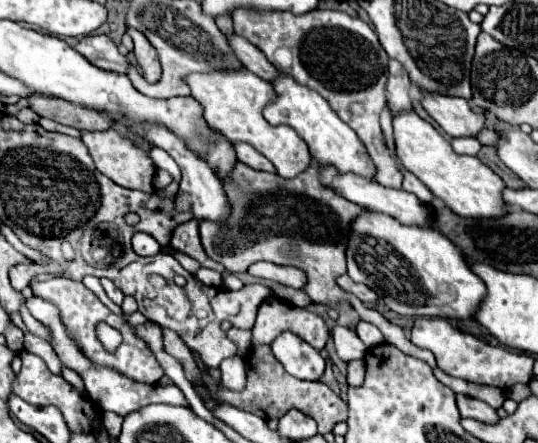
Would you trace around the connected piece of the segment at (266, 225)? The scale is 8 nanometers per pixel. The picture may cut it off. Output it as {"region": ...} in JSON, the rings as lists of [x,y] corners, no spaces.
{"region":[[[236,163],[232,171],[232,183],[224,183],[226,195],[232,205],[232,215],[226,225],[218,225],[212,221],[200,221],[200,237],[206,255],[218,263],[222,263],[230,273],[244,273],[248,265],[256,261],[270,261],[284,267],[302,269],[308,277],[304,285],[304,293],[320,305],[336,305],[350,303],[360,319],[374,323],[384,339],[404,353],[426,361],[432,369],[437,367],[434,355],[426,349],[418,349],[406,339],[404,329],[384,319],[376,309],[370,309],[352,293],[346,293],[338,287],[336,279],[346,273],[346,241],[350,233],[350,225],[358,213],[366,209],[350,203],[334,189],[326,187],[320,181],[318,165],[312,163],[304,173],[294,179],[282,179],[276,173],[248,169],[248,165]]]}

